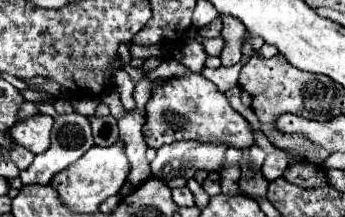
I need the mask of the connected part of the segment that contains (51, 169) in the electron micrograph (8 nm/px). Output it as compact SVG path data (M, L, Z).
M54 114L54 126L52 126L52 144L46 152L34 156L34 162L30 164L30 168L26 168L24 172L20 172L20 180L24 186L30 184L48 184L58 172L62 172L64 168L68 168L70 164L74 164L78 158L82 158L90 148L94 146L92 142L92 132L90 132L90 124L88 120L78 114Z

